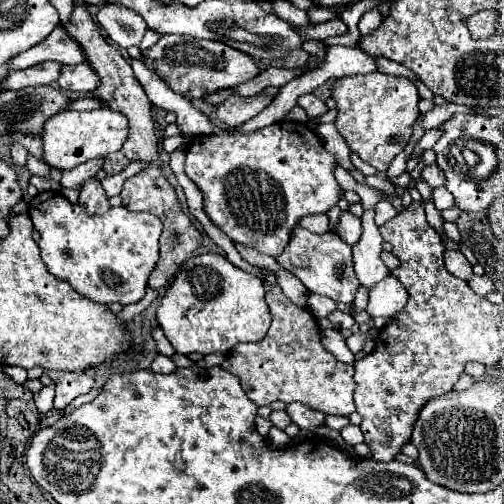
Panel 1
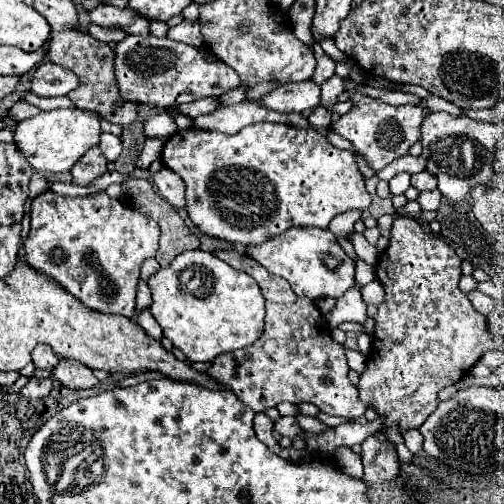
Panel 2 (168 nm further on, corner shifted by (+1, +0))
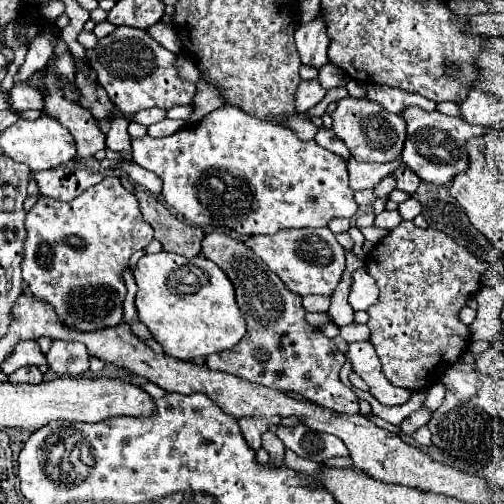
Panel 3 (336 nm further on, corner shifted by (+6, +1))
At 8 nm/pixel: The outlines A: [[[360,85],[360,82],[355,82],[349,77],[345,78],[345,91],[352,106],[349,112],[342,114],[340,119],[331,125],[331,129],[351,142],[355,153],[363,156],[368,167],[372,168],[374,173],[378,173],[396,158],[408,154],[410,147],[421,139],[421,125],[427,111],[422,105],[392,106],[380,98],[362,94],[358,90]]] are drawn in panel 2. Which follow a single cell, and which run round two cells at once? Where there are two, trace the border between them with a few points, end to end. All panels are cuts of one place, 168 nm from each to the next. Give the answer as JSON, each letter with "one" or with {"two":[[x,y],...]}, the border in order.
{"A":"one"}

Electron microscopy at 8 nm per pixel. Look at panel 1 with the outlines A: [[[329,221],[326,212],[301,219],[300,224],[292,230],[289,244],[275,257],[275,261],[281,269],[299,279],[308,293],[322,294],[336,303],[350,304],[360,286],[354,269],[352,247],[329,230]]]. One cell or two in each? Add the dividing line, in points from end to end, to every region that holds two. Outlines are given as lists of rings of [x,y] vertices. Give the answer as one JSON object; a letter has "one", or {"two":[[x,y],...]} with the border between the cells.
{"A":{"two":[[298,225],[316,233],[329,231]]}}

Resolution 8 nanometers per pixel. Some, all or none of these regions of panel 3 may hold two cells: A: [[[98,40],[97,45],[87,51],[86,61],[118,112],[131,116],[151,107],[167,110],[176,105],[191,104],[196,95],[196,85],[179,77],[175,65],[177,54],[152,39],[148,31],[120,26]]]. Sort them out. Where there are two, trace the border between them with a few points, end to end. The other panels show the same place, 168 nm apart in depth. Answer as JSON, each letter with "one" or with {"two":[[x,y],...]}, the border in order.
{"A":"one"}

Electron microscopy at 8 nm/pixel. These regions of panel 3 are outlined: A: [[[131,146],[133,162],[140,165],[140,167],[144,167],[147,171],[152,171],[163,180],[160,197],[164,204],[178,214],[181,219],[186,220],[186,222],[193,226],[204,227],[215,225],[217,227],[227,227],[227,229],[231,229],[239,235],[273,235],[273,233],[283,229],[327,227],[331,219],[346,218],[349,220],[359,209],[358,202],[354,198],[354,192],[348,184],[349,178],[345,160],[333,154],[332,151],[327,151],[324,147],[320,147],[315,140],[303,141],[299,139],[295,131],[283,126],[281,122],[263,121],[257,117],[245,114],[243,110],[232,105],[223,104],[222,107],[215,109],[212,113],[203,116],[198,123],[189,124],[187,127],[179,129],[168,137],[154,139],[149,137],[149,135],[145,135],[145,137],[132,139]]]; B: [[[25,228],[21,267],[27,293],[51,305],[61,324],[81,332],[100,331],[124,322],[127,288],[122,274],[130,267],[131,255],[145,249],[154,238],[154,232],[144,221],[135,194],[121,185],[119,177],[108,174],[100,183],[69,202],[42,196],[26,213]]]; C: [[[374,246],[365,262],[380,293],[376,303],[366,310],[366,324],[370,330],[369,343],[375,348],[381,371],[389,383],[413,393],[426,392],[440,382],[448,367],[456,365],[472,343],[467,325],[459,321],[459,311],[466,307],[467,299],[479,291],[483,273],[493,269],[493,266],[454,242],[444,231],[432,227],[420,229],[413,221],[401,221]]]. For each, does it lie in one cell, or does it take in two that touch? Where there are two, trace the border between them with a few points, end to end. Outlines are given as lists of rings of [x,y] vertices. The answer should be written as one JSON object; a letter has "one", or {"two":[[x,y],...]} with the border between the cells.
{"A":"one","B":"one","C":"one"}

